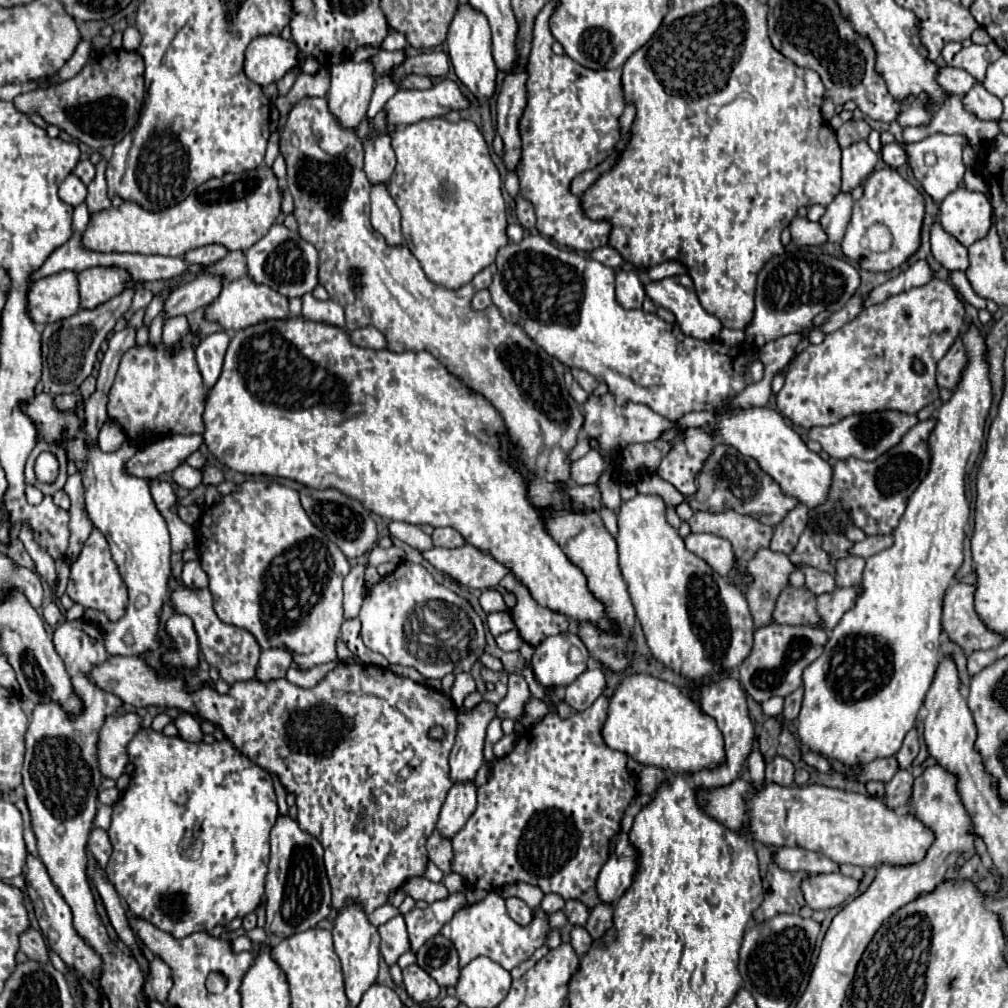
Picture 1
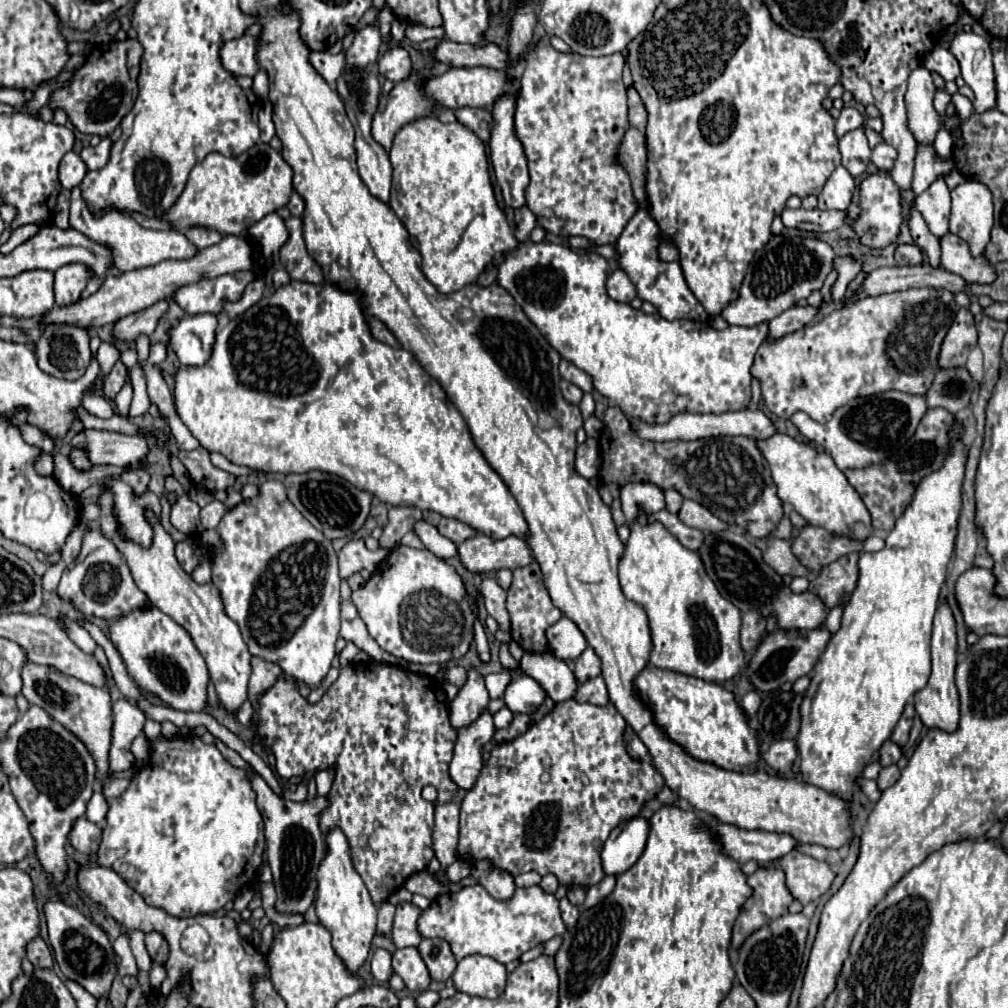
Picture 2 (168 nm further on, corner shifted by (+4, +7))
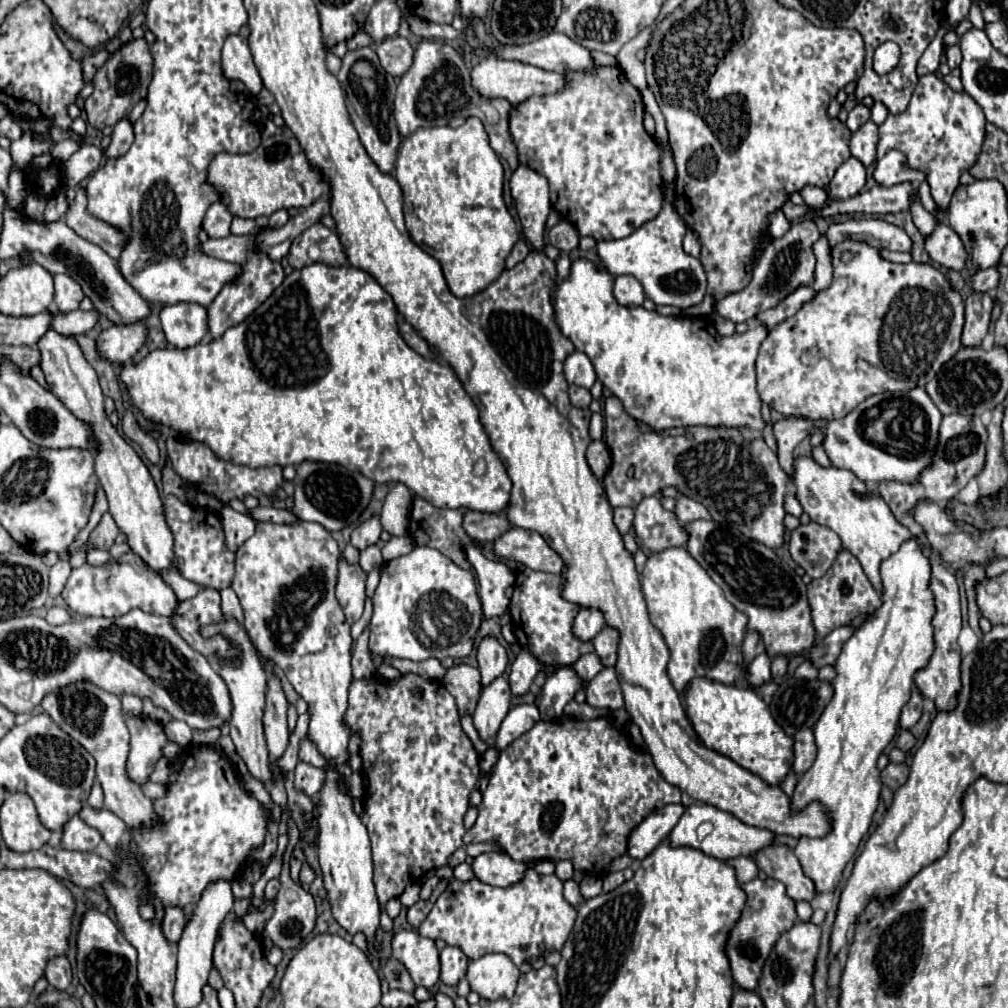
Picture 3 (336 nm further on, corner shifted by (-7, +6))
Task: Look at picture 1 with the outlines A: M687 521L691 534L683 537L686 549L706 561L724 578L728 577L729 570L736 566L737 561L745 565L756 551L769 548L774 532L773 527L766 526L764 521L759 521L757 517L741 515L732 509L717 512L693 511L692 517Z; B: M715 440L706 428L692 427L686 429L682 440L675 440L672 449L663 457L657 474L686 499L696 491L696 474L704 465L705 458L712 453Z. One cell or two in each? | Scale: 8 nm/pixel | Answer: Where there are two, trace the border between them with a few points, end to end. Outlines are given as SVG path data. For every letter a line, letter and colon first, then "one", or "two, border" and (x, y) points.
A: two, border (691, 532), (714, 533), (723, 537), (731, 546), (732, 553), (737, 560)
B: one

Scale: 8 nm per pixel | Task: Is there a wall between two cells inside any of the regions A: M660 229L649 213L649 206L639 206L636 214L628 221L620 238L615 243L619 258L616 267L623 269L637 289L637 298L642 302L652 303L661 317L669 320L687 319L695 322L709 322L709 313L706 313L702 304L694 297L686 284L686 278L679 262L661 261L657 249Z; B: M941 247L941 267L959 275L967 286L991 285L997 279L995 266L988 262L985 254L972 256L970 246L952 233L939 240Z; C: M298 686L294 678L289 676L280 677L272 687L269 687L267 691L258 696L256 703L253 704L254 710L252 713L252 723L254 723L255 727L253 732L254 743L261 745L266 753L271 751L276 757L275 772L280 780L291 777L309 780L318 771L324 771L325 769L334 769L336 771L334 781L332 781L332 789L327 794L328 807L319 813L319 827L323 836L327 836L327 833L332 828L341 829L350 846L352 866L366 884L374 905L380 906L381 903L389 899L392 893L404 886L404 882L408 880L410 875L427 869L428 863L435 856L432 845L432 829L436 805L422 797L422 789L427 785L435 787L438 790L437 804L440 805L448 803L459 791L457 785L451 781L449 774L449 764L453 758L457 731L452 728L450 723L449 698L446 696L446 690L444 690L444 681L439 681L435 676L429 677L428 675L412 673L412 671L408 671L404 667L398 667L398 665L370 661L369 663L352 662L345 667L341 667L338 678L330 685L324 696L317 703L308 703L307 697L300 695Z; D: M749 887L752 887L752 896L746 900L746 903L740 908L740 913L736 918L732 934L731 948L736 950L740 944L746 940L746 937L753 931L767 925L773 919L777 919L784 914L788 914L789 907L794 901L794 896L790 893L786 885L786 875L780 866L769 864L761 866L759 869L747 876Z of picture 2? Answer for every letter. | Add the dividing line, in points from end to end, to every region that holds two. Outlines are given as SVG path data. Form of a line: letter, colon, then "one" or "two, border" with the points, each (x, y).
A: one
B: one
C: one
D: one

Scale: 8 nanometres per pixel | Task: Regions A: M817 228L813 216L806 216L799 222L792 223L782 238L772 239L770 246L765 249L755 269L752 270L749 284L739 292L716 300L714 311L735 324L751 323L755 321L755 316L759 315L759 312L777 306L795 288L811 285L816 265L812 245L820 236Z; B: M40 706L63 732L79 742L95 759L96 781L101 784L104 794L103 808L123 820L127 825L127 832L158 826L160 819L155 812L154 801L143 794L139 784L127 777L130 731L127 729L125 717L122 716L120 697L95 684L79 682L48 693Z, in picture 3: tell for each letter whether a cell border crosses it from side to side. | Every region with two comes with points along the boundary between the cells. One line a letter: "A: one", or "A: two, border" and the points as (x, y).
A: one
B: one

